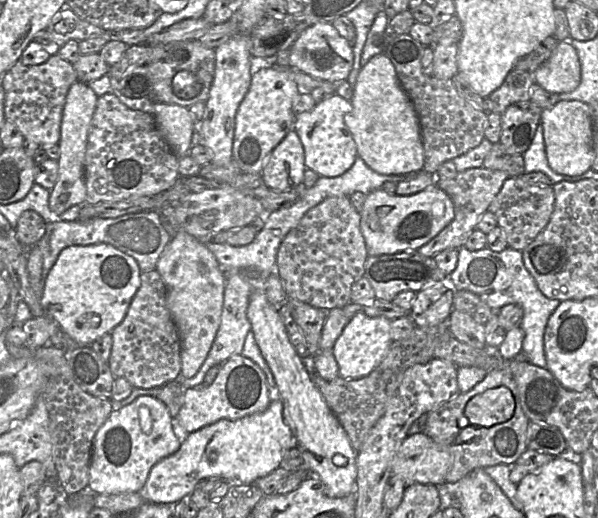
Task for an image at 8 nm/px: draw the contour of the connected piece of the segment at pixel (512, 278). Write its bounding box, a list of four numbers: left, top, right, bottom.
[448,247,559,368]

